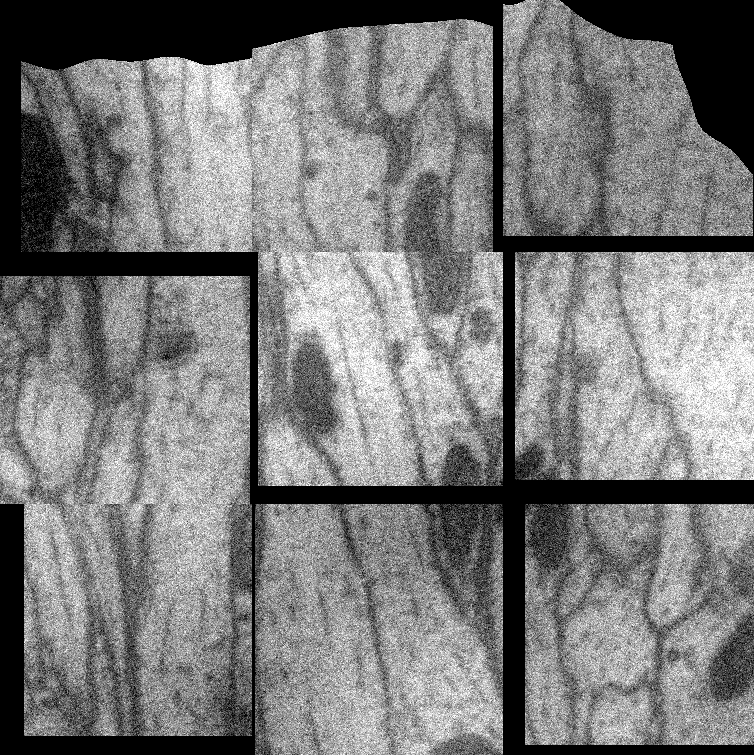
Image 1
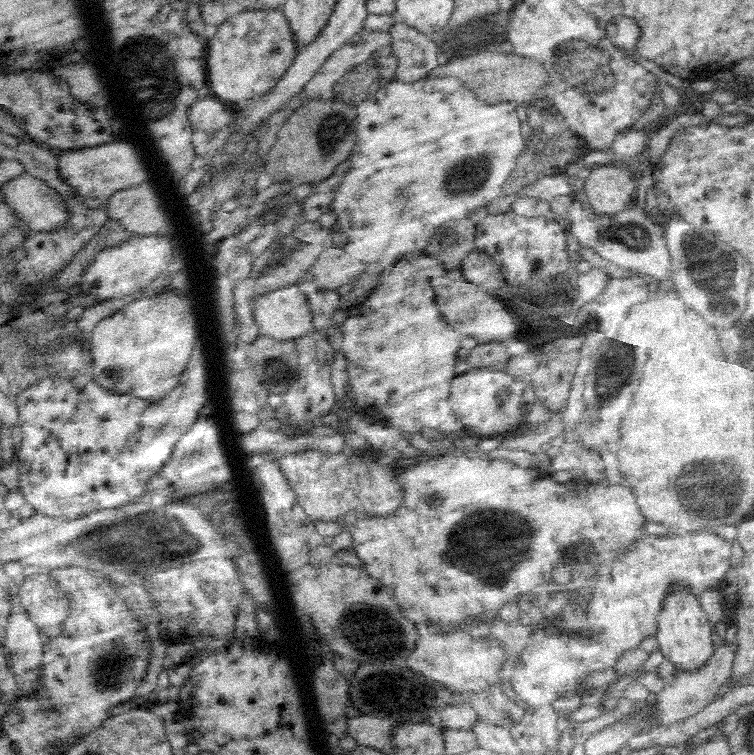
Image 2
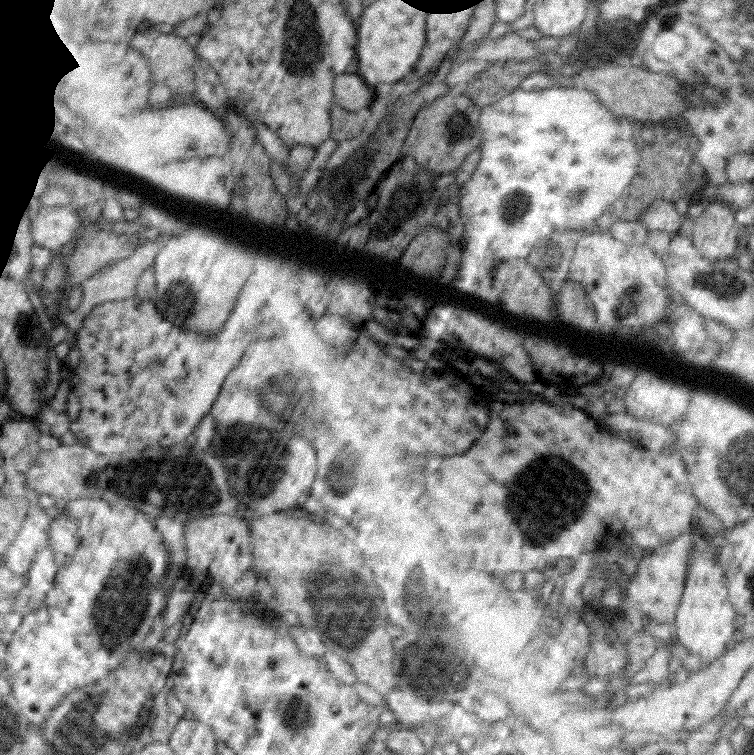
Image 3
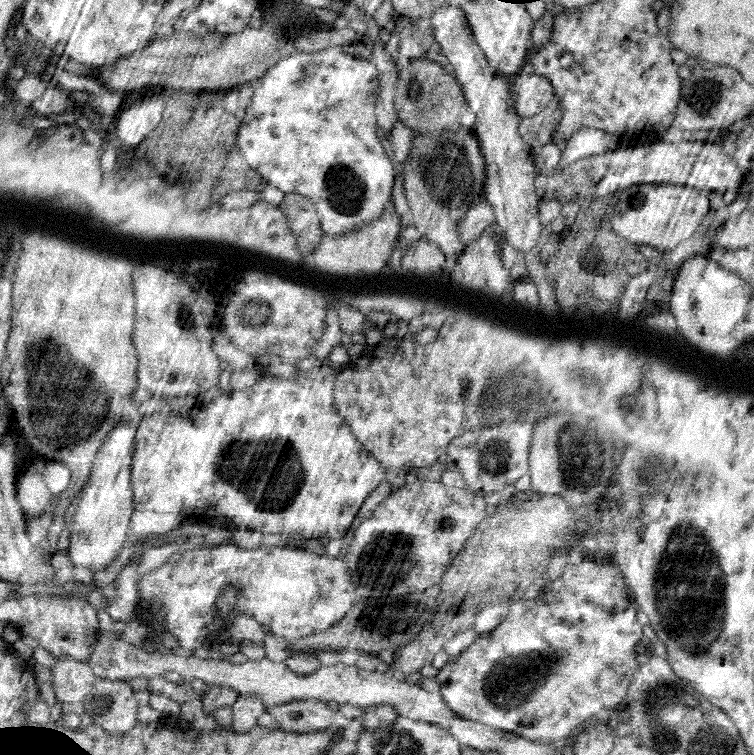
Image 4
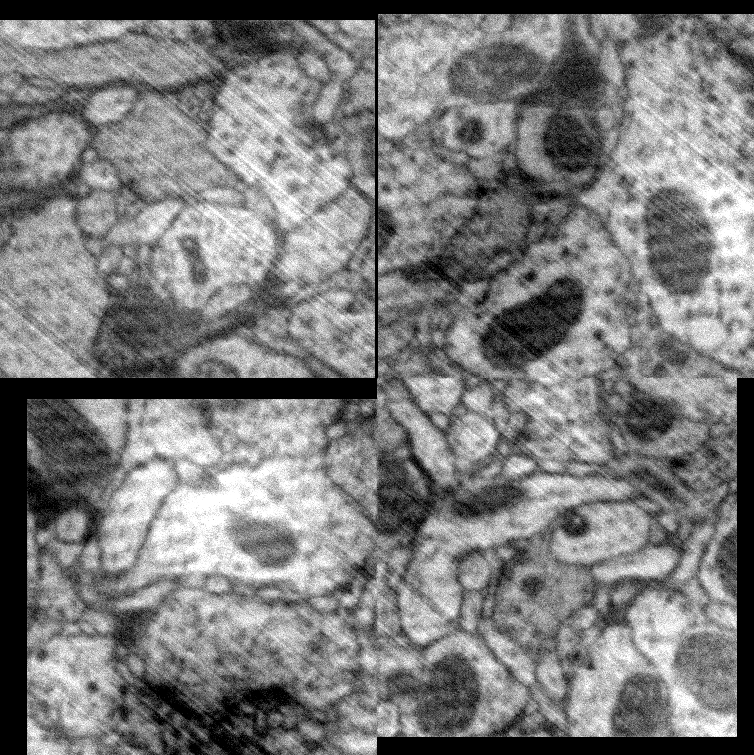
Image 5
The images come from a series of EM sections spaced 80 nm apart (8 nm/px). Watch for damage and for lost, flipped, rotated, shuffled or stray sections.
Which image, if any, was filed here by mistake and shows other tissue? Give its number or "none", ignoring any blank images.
1

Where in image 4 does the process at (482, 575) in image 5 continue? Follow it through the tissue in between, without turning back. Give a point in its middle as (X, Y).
(510, 181)

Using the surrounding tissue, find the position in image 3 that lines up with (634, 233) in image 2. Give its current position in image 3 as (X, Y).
(730, 279)

